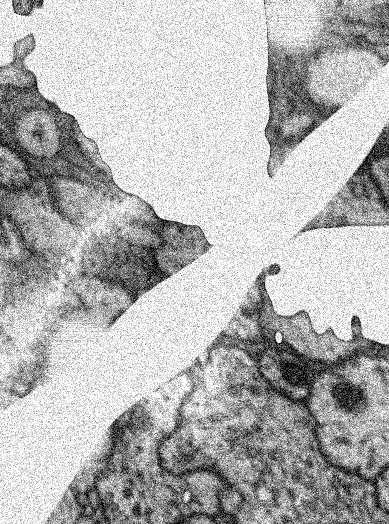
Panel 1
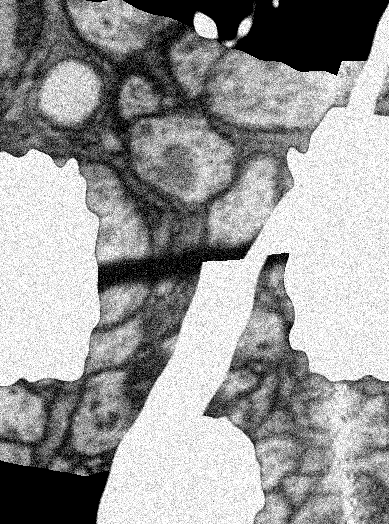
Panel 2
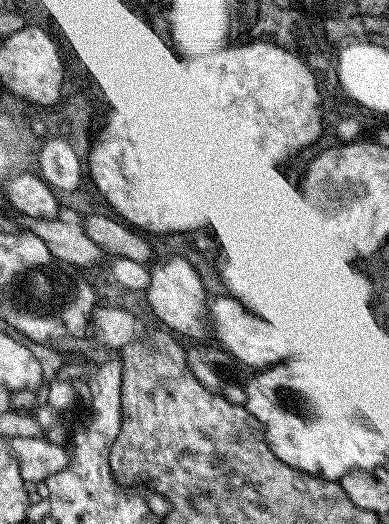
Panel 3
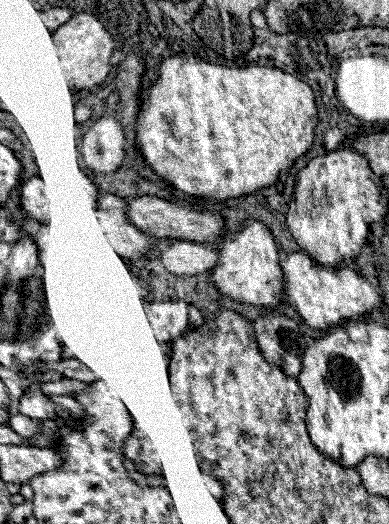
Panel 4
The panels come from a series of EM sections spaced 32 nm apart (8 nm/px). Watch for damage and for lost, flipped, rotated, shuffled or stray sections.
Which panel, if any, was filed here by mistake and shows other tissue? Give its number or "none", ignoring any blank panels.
none

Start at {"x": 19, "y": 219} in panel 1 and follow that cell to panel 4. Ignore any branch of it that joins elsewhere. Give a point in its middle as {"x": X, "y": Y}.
{"x": 111, "y": 230}

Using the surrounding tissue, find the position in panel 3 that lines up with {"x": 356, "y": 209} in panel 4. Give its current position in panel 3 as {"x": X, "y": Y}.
{"x": 385, "y": 203}

